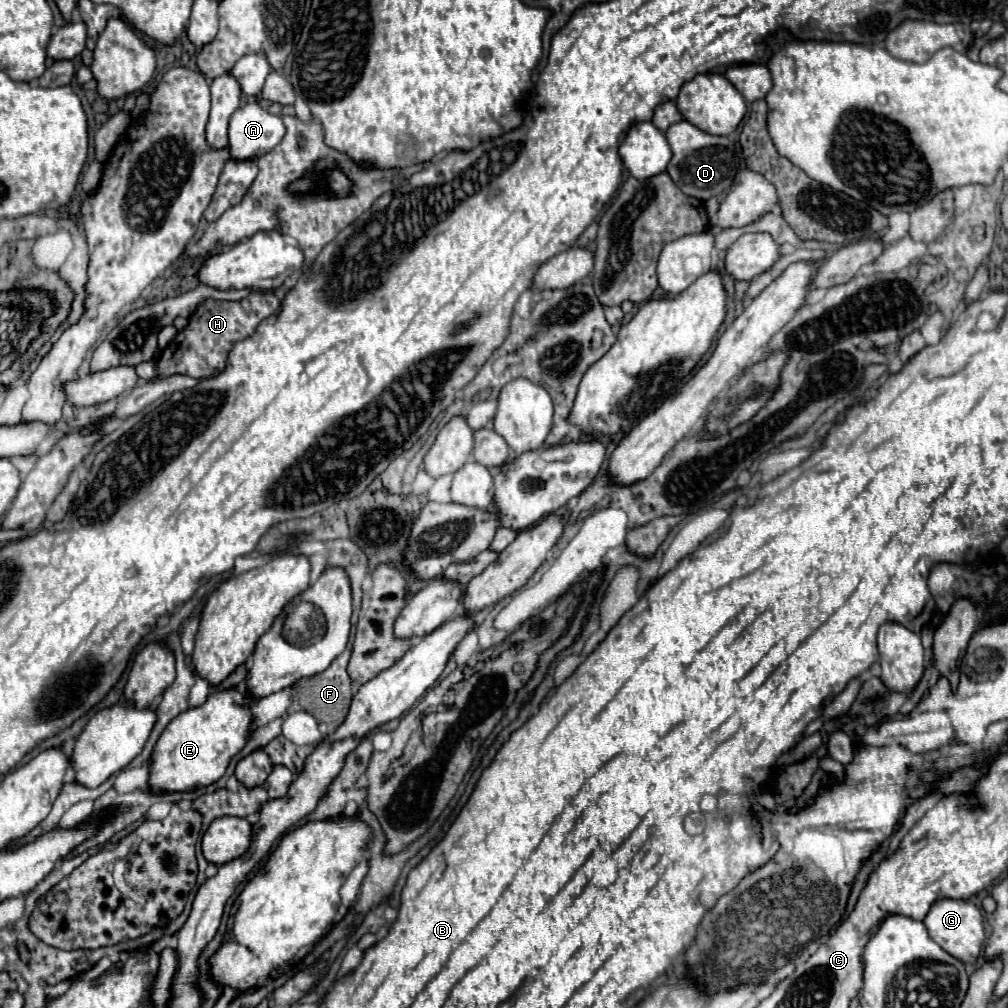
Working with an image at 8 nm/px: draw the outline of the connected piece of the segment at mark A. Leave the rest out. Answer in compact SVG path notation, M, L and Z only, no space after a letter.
M258 101L244 103L230 121L232 159L252 159L276 147L286 133L280 115L272 115Z

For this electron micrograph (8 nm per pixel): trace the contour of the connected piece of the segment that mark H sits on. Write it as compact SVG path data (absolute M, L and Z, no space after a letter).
M254 291L240 301L218 301L218 299L204 299L186 329L178 331L178 335L170 341L170 345L162 351L162 359L156 363L156 379L166 379L170 375L182 373L190 377L214 377L224 371L228 353L234 343L250 337L262 319L274 315L280 309L280 299L272 291Z

